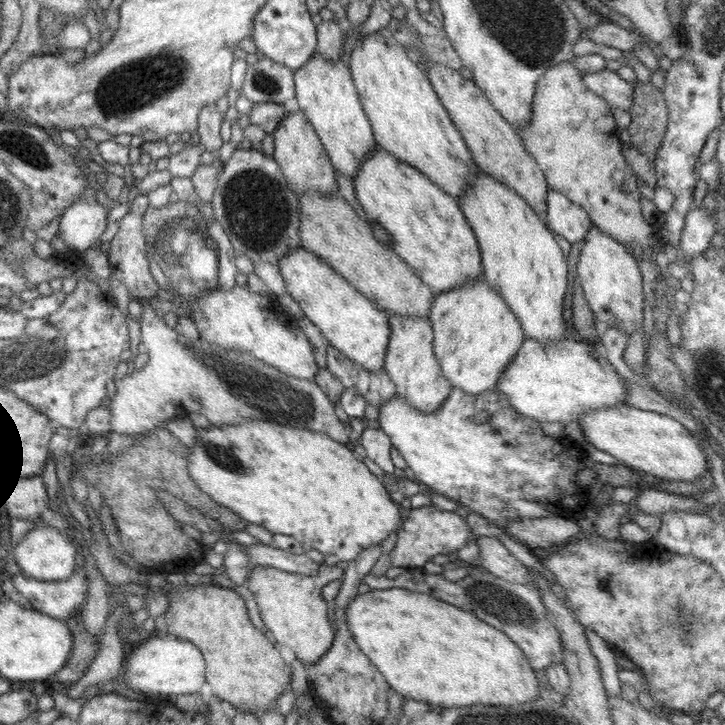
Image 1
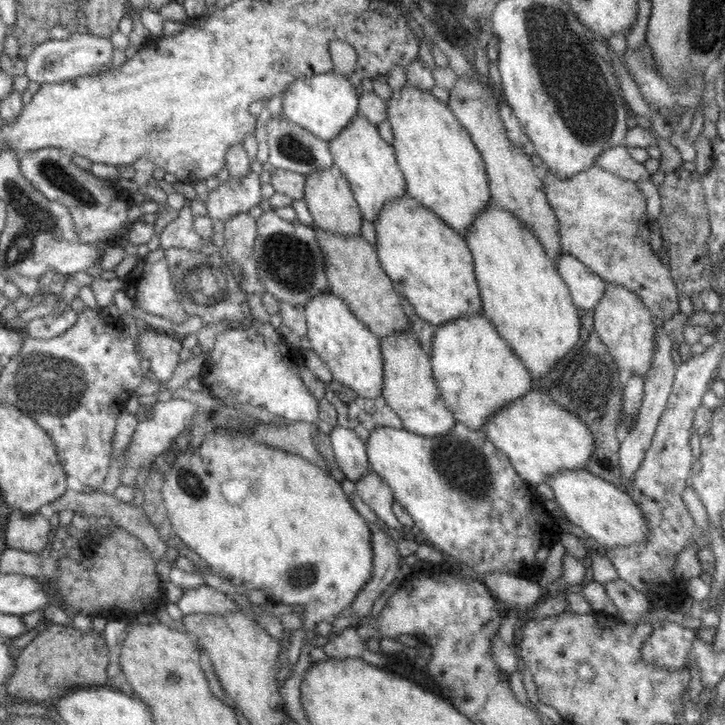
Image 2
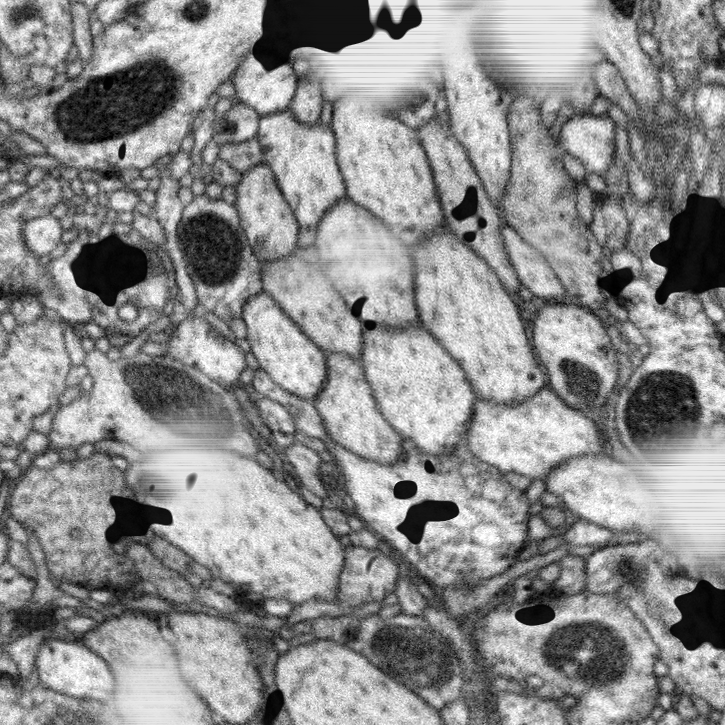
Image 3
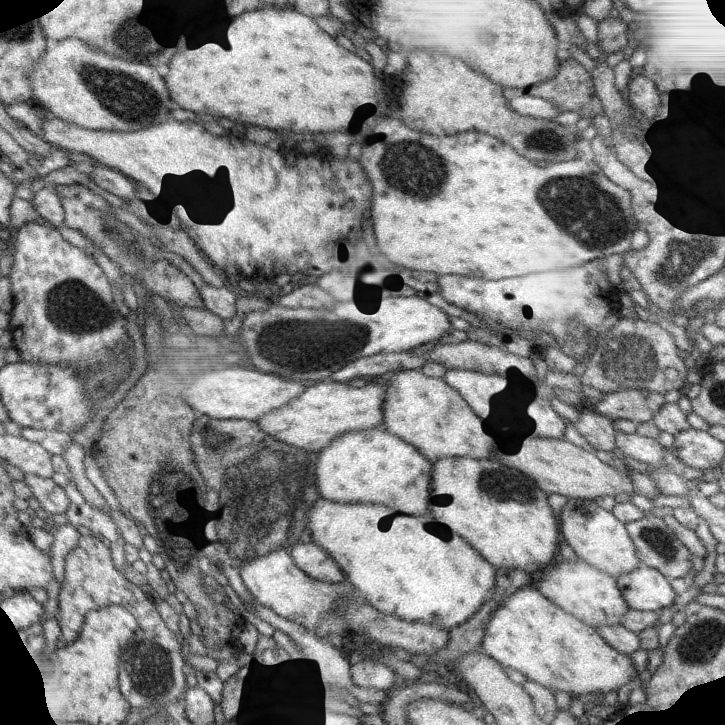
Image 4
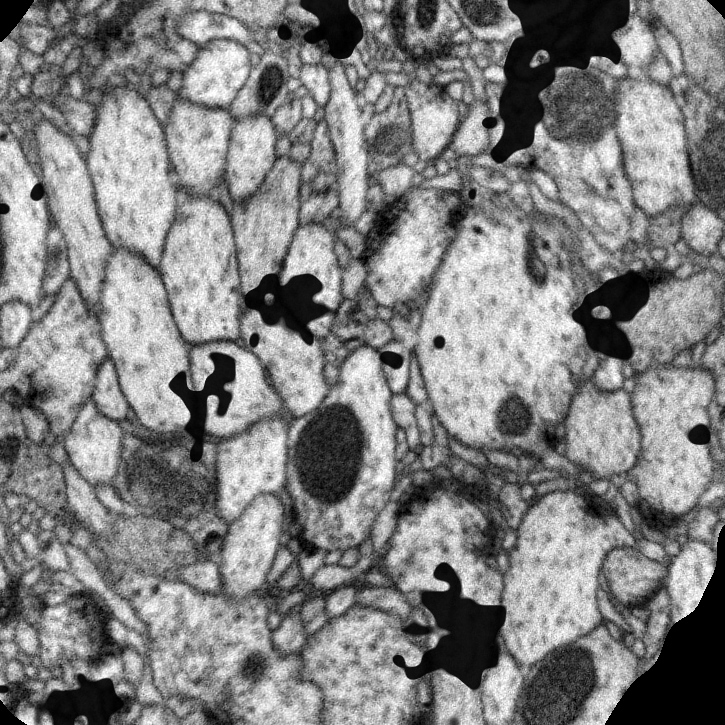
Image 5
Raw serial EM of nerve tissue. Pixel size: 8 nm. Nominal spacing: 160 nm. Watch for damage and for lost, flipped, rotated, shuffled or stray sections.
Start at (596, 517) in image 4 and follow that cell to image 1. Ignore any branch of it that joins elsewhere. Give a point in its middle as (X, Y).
(296, 145)

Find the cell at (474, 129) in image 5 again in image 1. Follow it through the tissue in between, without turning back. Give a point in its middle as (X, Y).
(201, 378)

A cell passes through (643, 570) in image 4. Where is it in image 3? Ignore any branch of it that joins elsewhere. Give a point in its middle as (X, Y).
(262, 80)

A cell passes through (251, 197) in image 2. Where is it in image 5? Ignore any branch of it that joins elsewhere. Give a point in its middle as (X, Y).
(316, 78)

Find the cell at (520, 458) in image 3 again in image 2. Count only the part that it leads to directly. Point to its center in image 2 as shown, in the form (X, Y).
(539, 438)

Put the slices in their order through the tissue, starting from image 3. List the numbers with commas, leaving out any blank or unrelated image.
3, 1, 2, 5, 4

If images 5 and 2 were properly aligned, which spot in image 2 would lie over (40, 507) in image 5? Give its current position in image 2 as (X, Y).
(692, 319)

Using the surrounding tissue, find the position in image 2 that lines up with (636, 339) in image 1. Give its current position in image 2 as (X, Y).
(649, 421)

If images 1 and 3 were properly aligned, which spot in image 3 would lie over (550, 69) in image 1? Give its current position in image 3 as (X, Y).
(525, 103)

